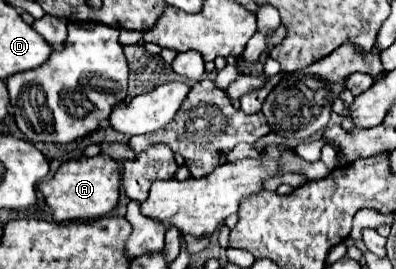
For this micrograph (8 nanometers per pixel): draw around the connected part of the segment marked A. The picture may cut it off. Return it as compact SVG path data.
M104 153L70 159L62 163L54 177L40 181L38 191L52 209L54 221L88 221L94 217L104 217L116 207L120 197L120 163Z

